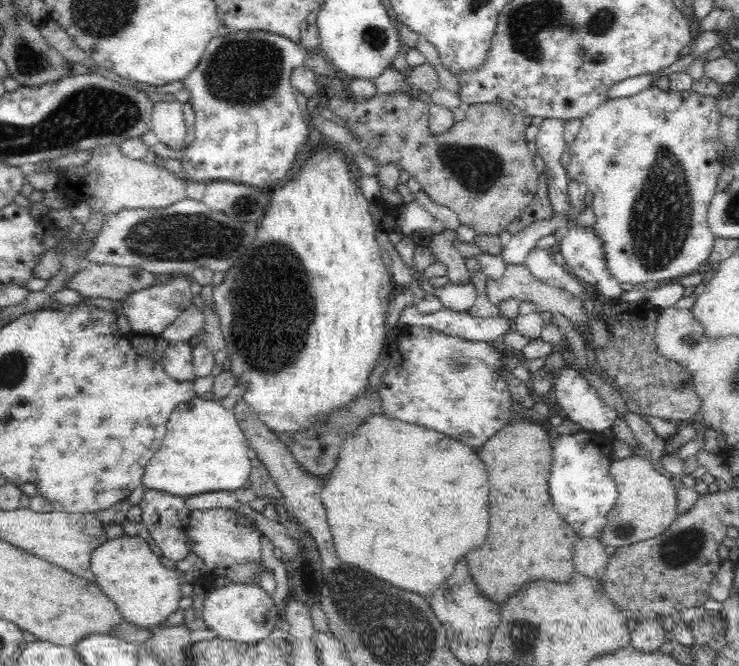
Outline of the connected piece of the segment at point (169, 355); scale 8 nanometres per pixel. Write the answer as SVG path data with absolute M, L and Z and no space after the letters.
M188 342L169 344L160 360L166 374L178 382L193 381L197 376L193 371L192 348Z

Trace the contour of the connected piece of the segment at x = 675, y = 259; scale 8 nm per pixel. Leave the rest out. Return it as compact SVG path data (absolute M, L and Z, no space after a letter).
M655 86L642 90L642 92L628 98L607 99L601 102L598 108L581 118L581 126L576 138L568 143L571 158L567 176L571 180L583 183L587 187L587 192L590 192L594 197L590 208L594 212L596 223L592 228L598 236L600 245L602 245L602 256L606 259L606 268L619 284L630 282L630 284L639 287L648 280L654 282L670 280L670 278L693 274L700 268L700 265L706 263L716 238L716 235L710 231L707 210L714 194L718 191L717 183L723 171L719 140L720 119L721 116L714 95L701 95L690 89L685 90L685 92L671 89L662 90Z

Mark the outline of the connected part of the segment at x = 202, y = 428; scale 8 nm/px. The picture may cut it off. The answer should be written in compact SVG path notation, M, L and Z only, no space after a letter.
M196 396L188 402L181 402L172 411L164 443L146 465L141 483L147 489L162 490L180 497L220 491L234 495L238 489L247 486L251 468L247 441L238 426L234 411L222 407L219 401Z

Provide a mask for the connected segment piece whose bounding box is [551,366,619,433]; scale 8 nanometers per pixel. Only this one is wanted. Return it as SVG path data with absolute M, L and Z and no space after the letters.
M566 366L555 375L551 396L566 411L568 419L584 431L603 433L612 428L619 416L597 393L586 374Z

